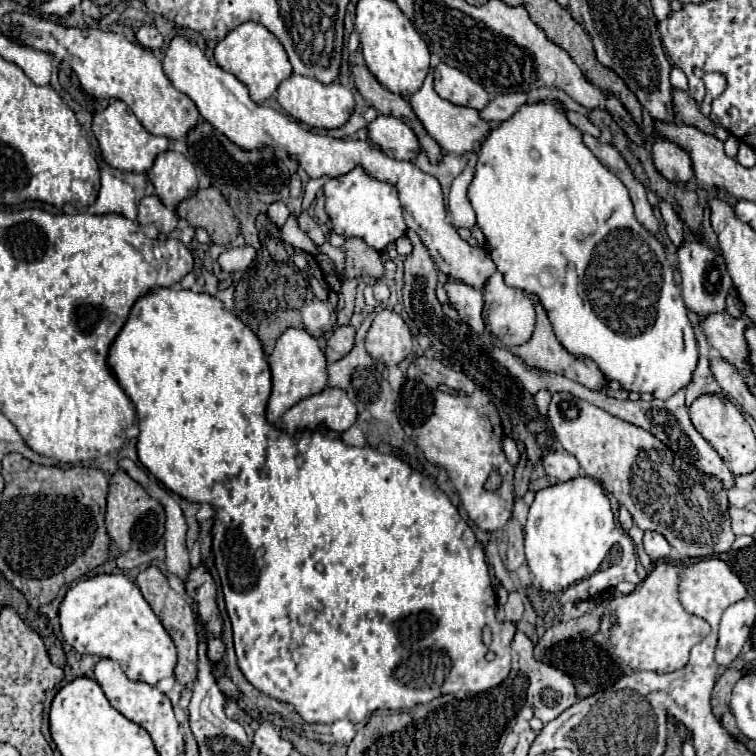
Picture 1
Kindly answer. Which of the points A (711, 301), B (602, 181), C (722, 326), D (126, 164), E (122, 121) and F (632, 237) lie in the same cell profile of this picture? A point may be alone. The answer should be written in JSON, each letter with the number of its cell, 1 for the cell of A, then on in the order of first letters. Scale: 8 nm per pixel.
{"A":1,"B":2,"C":3,"D":4,"E":4,"F":2}

